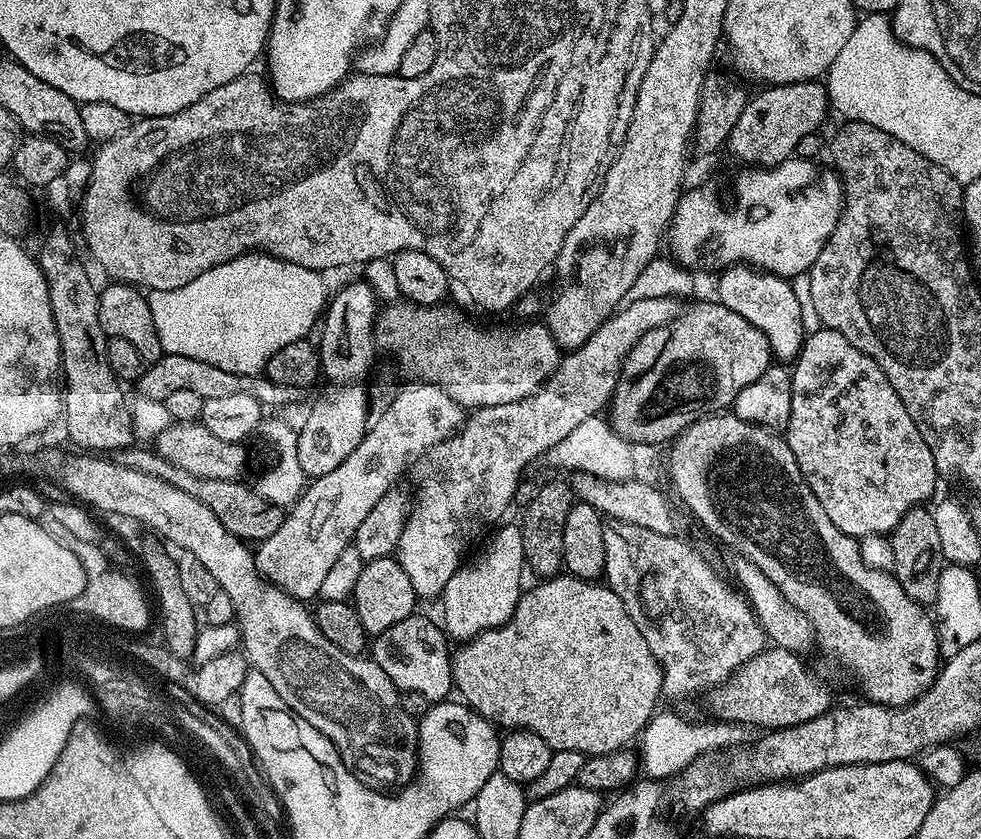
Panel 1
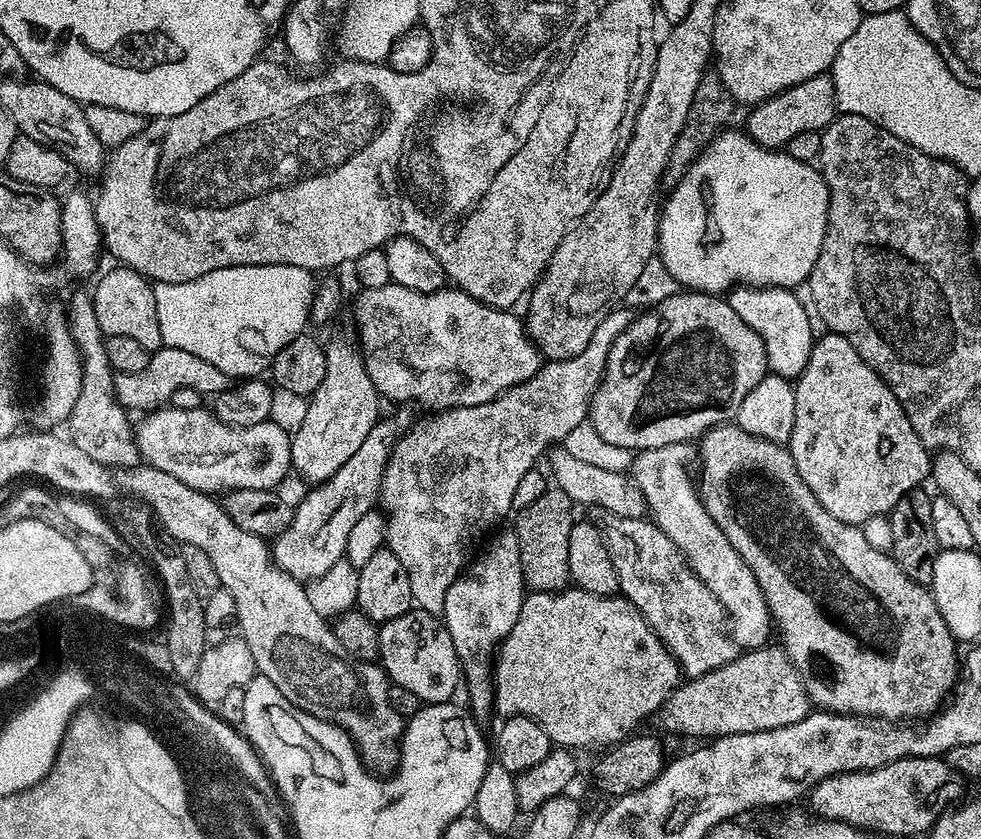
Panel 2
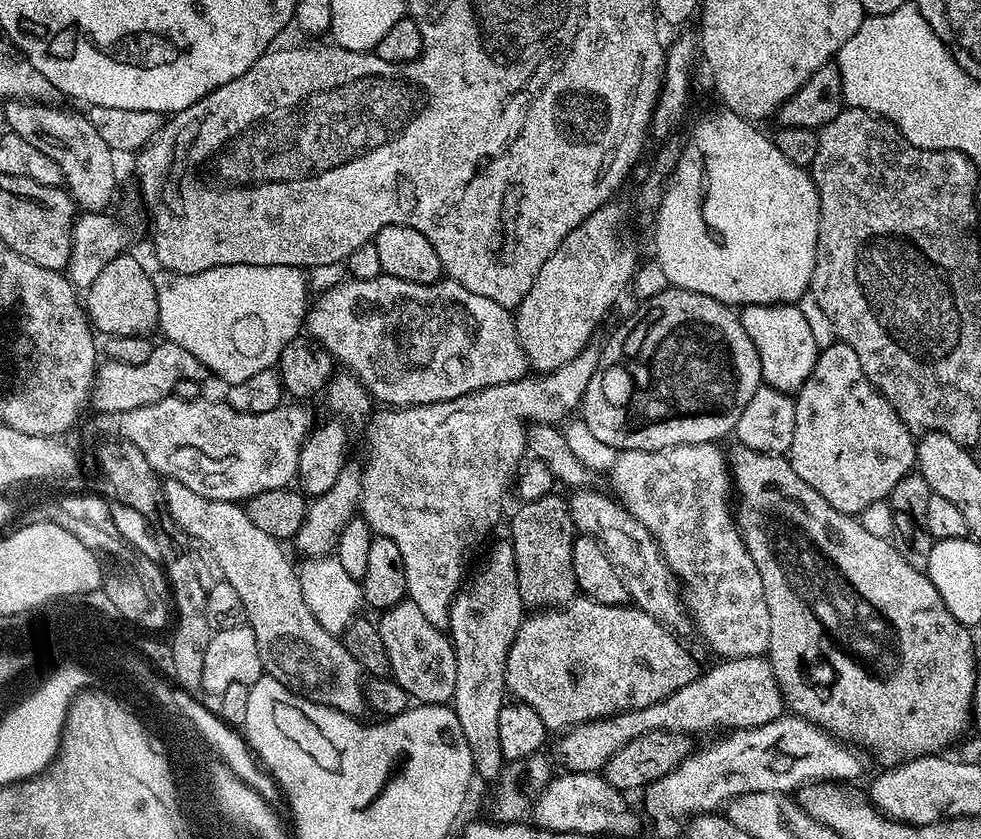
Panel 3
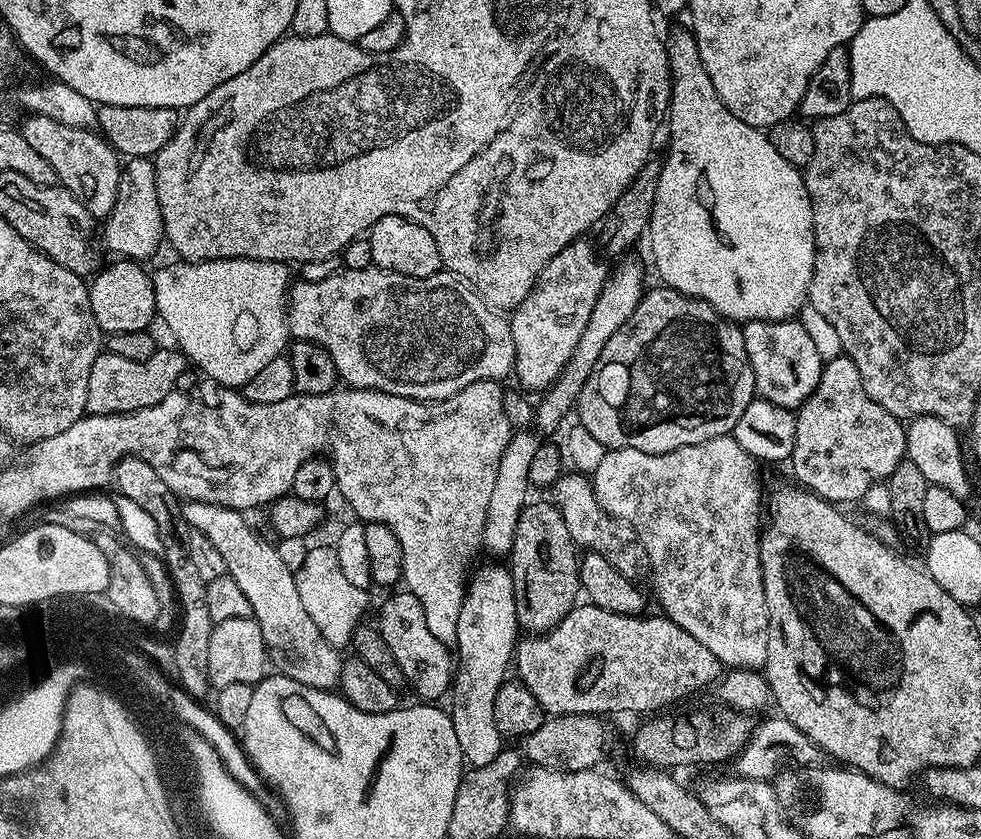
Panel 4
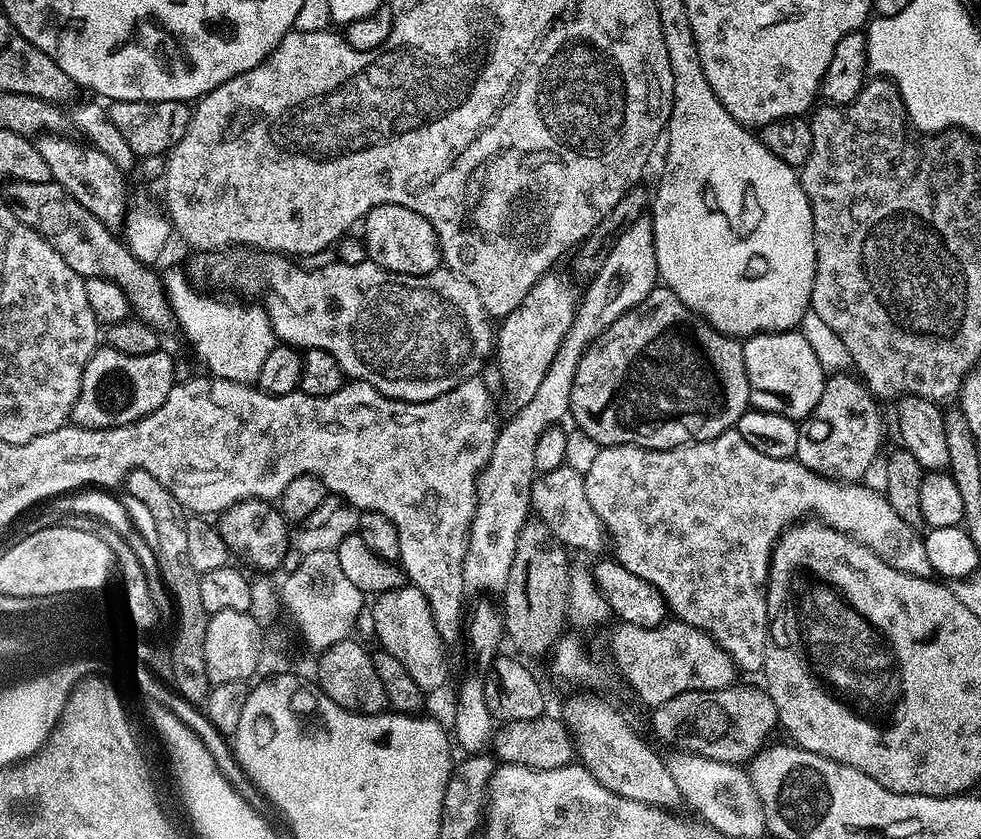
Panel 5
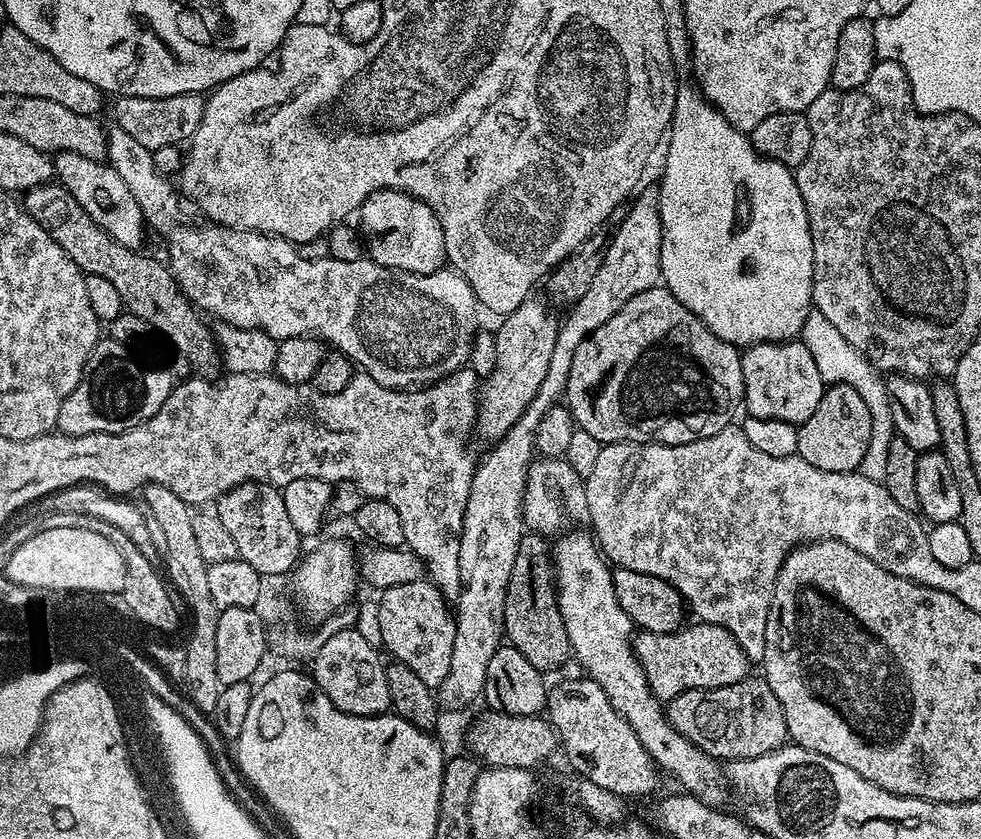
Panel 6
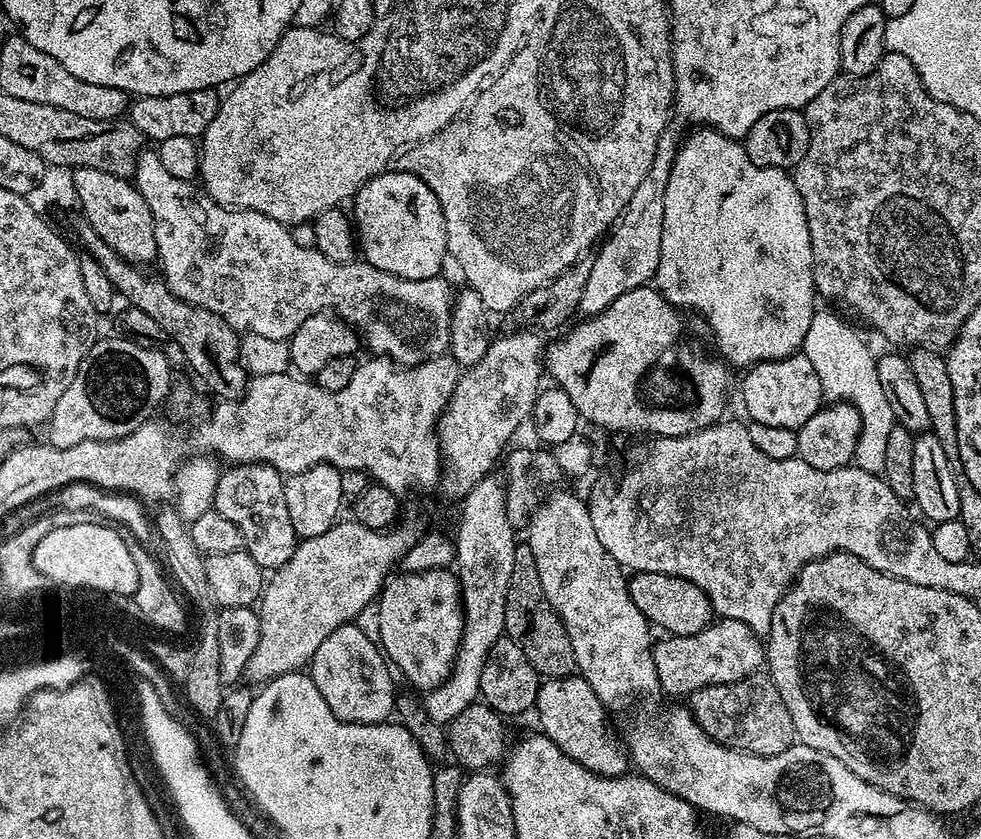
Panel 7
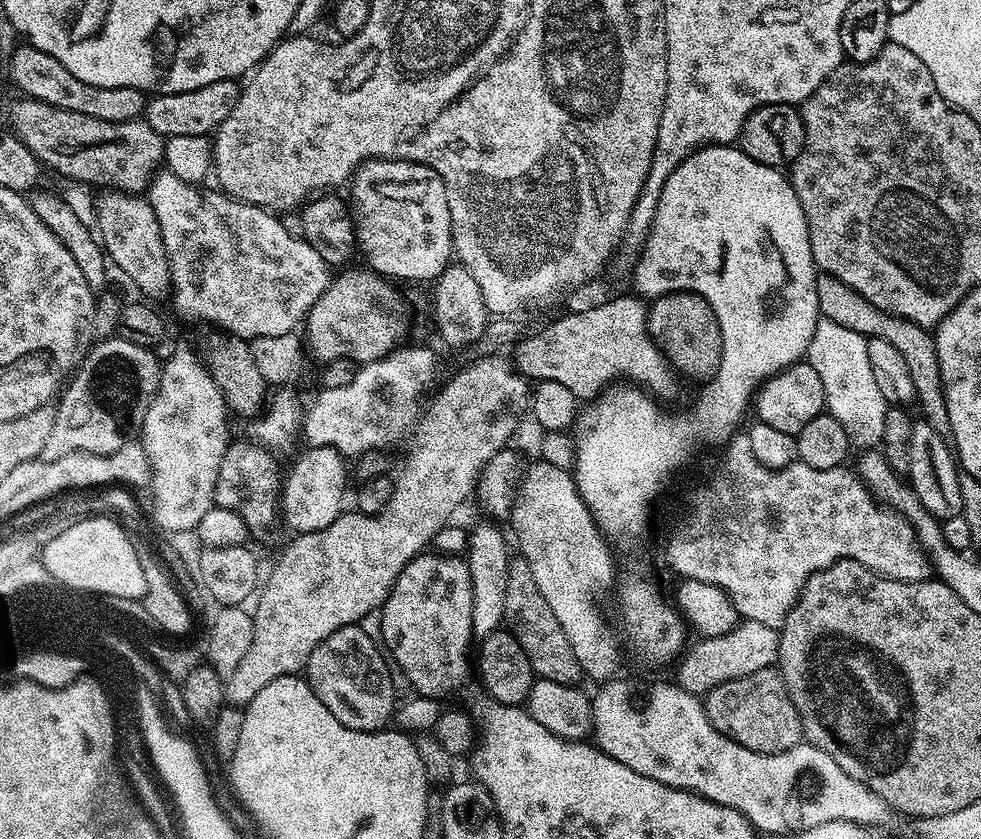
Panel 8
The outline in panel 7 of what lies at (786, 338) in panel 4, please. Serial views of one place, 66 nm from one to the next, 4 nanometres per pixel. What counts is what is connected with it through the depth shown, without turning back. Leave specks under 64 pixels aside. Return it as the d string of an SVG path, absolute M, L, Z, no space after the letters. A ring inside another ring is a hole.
M802 354L781 360L764 360L761 364L753 364L743 375L740 396L748 411L747 419L754 424L798 430L803 424L810 422L810 418L814 418L814 414L826 400L818 374L814 372L814 366L810 366L810 358Z

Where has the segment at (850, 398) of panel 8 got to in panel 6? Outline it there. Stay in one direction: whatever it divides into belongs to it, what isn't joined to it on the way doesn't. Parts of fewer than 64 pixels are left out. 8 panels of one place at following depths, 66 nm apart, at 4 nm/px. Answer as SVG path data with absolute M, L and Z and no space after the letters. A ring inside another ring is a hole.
M813 309L809 312L800 331L799 339L806 346L806 350L810 350L818 374L822 375L827 385L844 384L853 386L854 390L858 394L862 394L862 398L865 399L871 418L870 446L867 447L867 452L863 455L858 470L864 477L870 478L871 481L883 483L886 476L887 451L890 450L890 442L895 436L889 392L885 379L881 376L879 369L872 364L871 359L842 337L842 334L823 317L821 311Z

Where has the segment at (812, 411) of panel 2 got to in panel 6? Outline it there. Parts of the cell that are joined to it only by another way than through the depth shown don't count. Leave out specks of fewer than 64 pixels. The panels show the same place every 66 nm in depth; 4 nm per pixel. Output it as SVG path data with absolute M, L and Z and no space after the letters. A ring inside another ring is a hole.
M833 384L825 387L818 410L798 428L798 455L810 466L827 472L855 472L870 446L871 418L862 394L853 386Z

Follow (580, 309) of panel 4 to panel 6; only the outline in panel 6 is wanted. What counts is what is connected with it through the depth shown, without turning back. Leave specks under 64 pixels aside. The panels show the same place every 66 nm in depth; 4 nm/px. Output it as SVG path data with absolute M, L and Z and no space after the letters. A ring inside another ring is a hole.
M523 300L509 316L503 317L501 324L504 325L495 329L497 366L479 385L474 417L475 431L480 431L488 442L495 442L505 436L510 426L514 426L514 422L522 418L526 406L530 406L530 402L538 394L542 378L546 378L550 354L554 354L554 342L560 325L558 316L555 316L557 313L541 300Z

